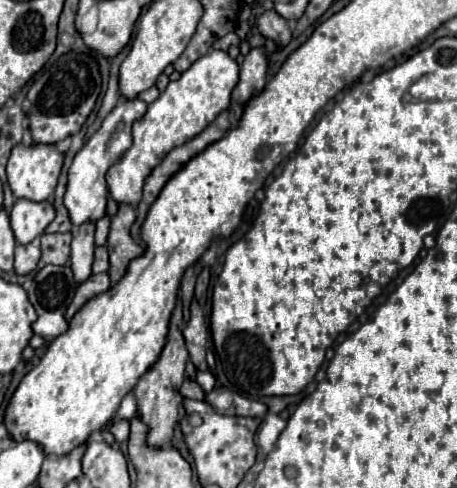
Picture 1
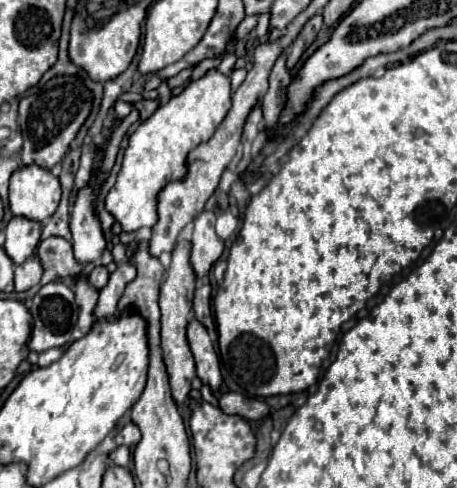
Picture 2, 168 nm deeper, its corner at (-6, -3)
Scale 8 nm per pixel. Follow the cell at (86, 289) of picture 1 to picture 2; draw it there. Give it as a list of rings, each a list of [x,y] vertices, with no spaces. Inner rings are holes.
[[[121,263],[117,267],[117,271],[109,275],[107,285],[99,291],[99,301],[95,305],[93,319],[107,319],[107,317],[115,315],[117,301],[123,293],[123,285],[127,285],[127,281],[131,281],[131,277],[135,277],[135,269],[131,269],[131,263]]]

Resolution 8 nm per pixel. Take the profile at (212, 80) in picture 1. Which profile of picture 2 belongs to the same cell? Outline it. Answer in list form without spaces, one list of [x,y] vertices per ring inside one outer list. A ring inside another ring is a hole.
[[[209,69],[201,79],[189,81],[187,87],[179,95],[171,97],[165,105],[161,105],[147,121],[139,123],[139,127],[129,137],[129,147],[123,155],[121,173],[117,175],[115,185],[109,189],[107,197],[105,197],[105,209],[121,223],[123,231],[137,231],[141,227],[155,225],[157,193],[163,189],[163,185],[183,177],[183,173],[187,171],[187,167],[185,167],[187,153],[191,149],[195,149],[199,143],[207,141],[215,133],[215,129],[221,125],[221,121],[225,119],[229,109],[231,109],[231,79],[229,79],[229,75],[223,75],[217,69]]]

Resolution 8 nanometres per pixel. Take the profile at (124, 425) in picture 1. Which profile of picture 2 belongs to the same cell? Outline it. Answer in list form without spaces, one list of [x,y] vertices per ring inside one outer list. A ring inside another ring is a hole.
[[[127,423],[127,425],[115,435],[115,443],[117,443],[117,445],[127,445],[127,447],[131,447],[131,445],[135,445],[135,443],[139,441],[139,437],[141,437],[139,427],[133,425],[133,423]]]

